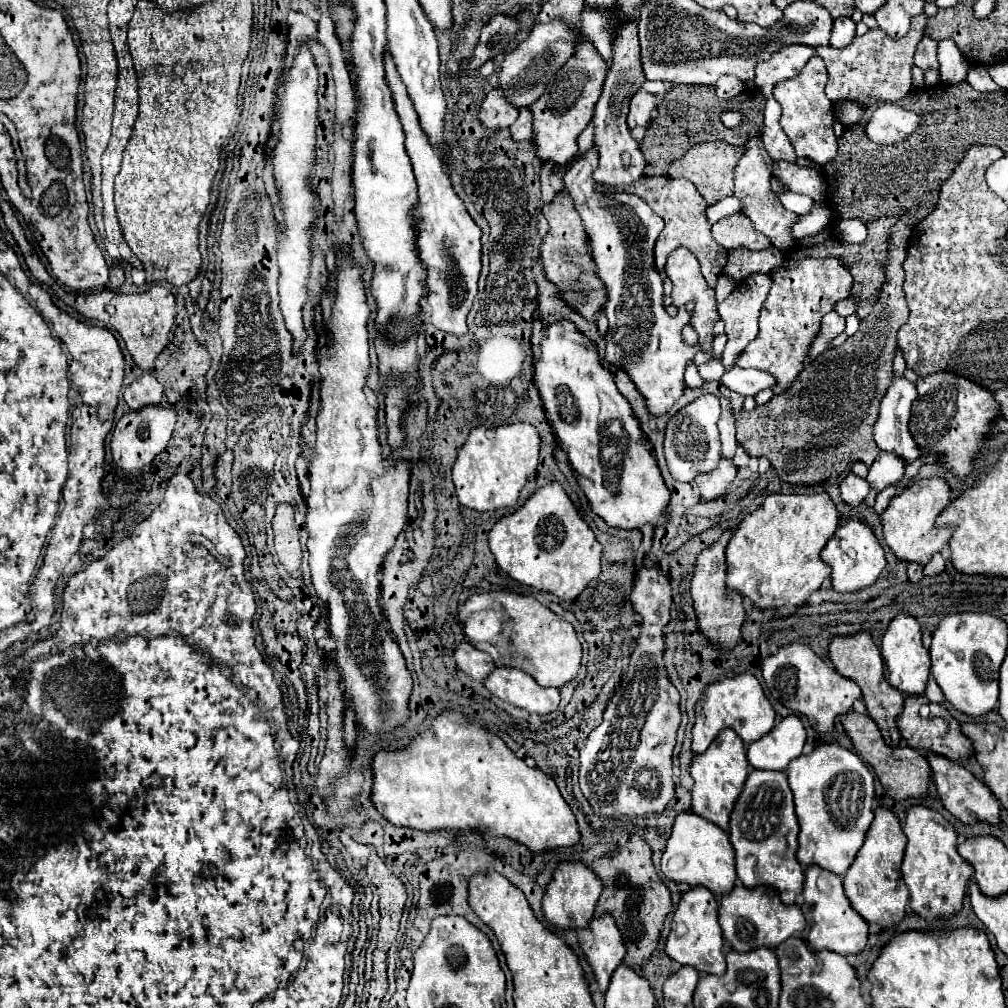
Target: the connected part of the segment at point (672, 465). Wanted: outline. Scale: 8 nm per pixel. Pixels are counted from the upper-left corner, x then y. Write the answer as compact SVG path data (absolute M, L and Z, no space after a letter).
M703 394L697 400L683 406L665 426L665 460L671 476L679 482L691 482L699 472L709 472L717 466L721 458L721 442L717 422L721 416L719 398L713 394Z

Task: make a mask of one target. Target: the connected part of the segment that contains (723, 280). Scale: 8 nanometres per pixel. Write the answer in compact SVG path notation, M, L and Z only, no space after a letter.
M721 274L719 276L719 282L717 282L717 288L715 288L715 292L717 292L717 302L723 302L735 288L737 288L737 280L733 280L733 278L729 278L727 274Z

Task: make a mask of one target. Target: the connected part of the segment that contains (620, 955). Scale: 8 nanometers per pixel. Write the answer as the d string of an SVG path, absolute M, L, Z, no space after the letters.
M611 916L593 918L587 928L577 930L577 938L599 990L605 992L613 970L623 962L627 952L615 920Z

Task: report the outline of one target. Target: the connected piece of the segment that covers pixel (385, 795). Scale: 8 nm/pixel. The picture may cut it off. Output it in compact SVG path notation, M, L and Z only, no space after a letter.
M443 712L433 720L433 726L419 734L401 752L379 752L373 760L373 804L395 826L407 826L417 830L479 830L487 836L507 836L531 852L547 852L549 848L571 848L579 842L575 814L551 776L539 768L529 768L517 758L501 738L487 732L477 722L469 720L461 712Z

